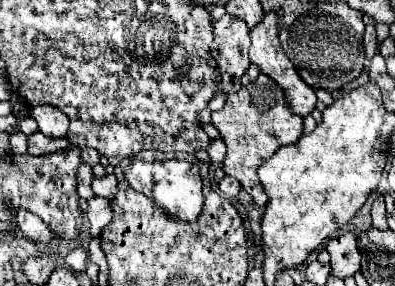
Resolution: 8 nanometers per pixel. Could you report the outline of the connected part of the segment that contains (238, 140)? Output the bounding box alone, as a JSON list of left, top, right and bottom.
[212,74,302,206]

